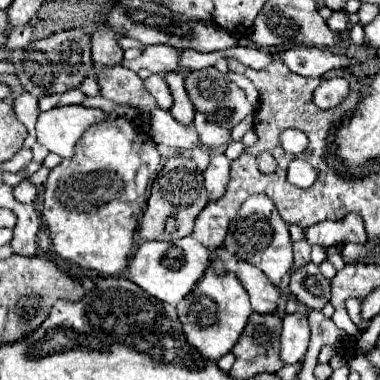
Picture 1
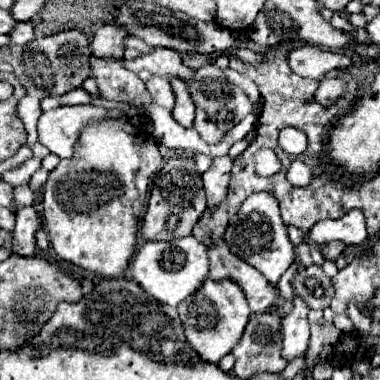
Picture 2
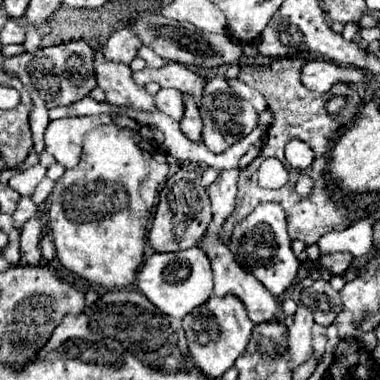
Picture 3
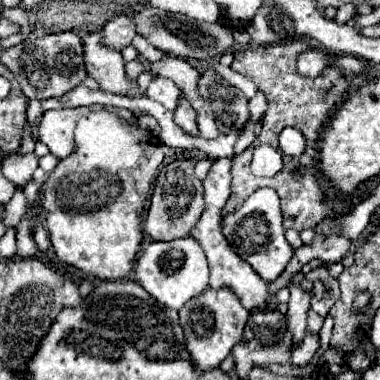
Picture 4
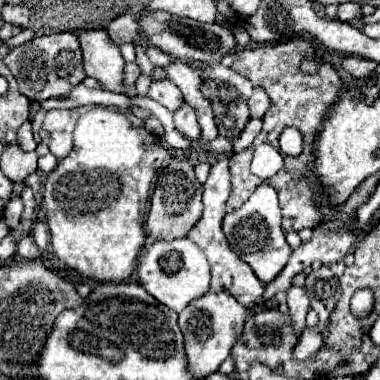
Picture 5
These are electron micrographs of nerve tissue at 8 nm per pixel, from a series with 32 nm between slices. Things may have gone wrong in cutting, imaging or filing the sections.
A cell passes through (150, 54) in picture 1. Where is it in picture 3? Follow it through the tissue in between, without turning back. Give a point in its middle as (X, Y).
(175, 75)

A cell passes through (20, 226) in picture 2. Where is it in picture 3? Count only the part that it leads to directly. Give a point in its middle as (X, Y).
(31, 236)

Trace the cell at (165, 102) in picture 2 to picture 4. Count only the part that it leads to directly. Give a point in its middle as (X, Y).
(167, 93)

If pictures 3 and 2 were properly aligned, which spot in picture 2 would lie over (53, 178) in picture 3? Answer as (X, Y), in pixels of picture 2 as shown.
(47, 169)

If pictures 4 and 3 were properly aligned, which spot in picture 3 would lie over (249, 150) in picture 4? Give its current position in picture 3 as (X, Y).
(256, 162)

